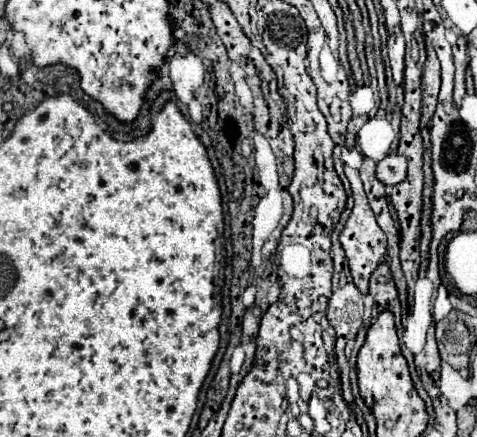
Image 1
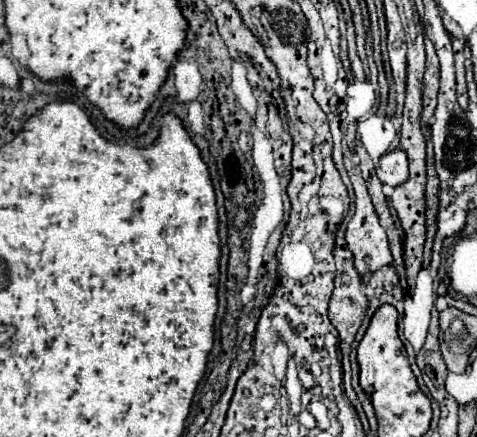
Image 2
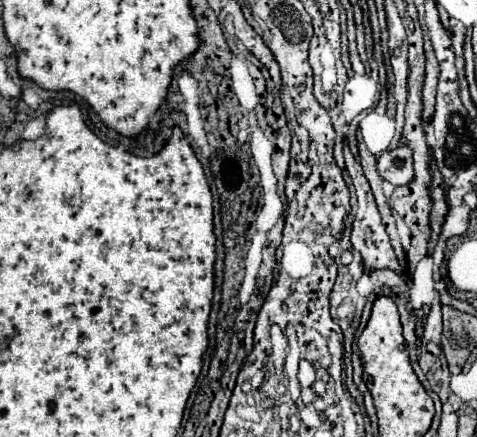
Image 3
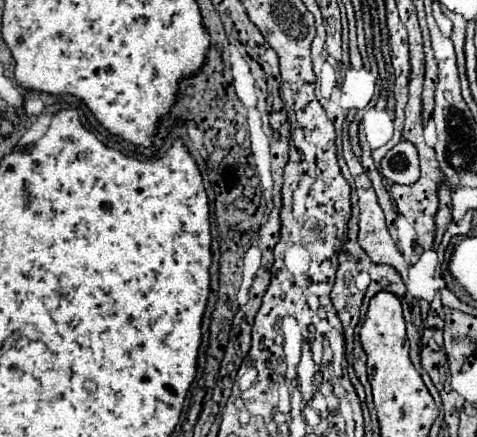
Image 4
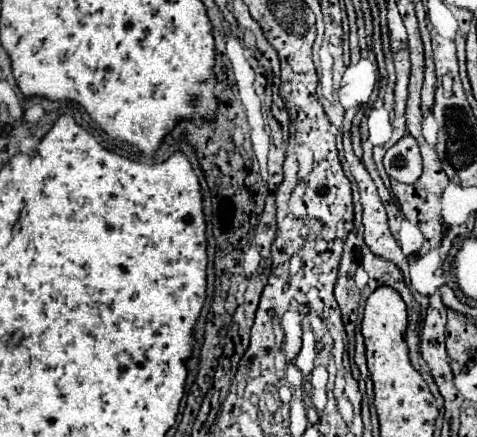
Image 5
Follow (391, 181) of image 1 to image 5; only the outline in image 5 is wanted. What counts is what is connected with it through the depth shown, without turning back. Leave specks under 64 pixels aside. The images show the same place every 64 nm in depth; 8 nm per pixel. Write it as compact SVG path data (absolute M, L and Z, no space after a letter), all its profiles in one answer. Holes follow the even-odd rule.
M412 136L400 138L384 156L384 168L386 174L404 184L414 184L420 178L422 172L422 160L420 160L420 150L418 144Z

